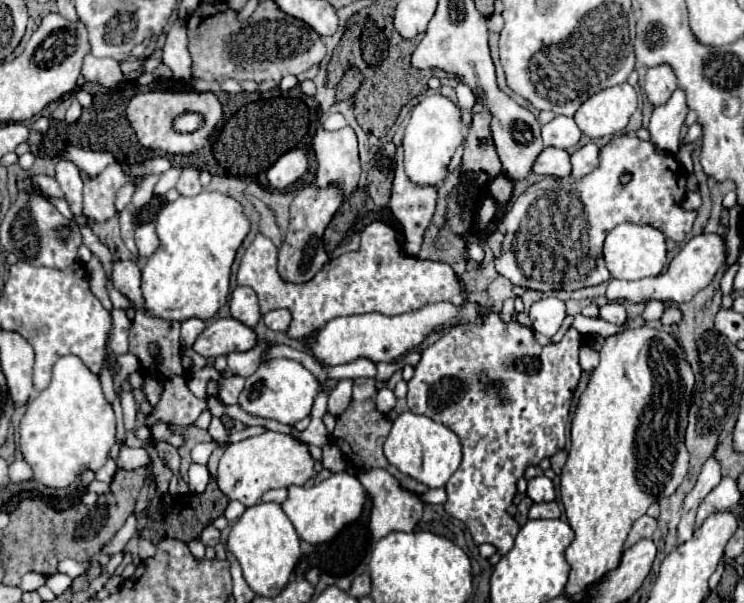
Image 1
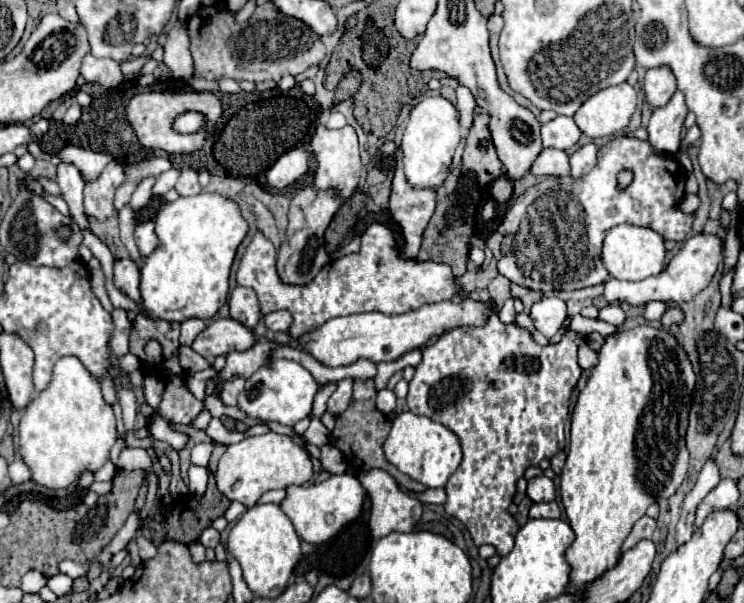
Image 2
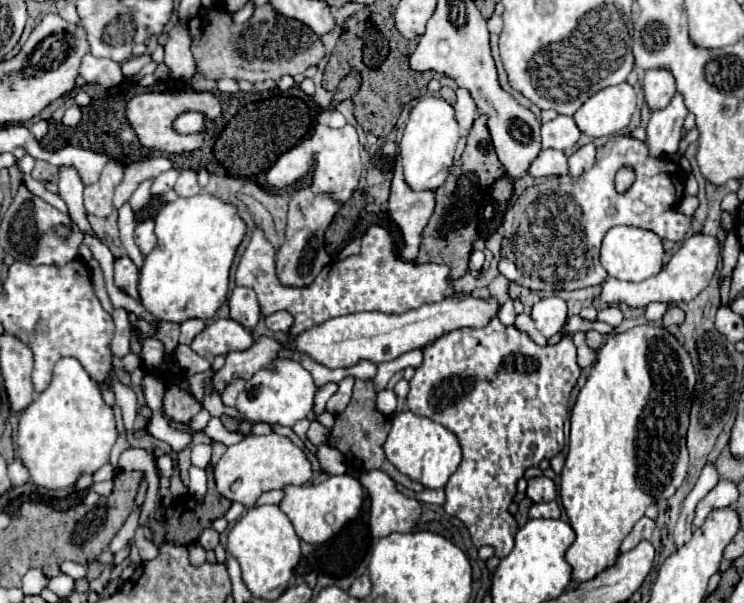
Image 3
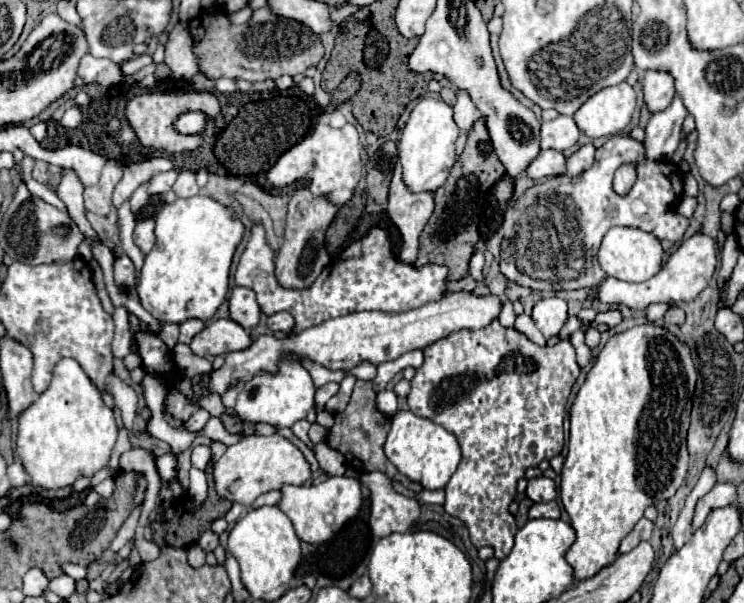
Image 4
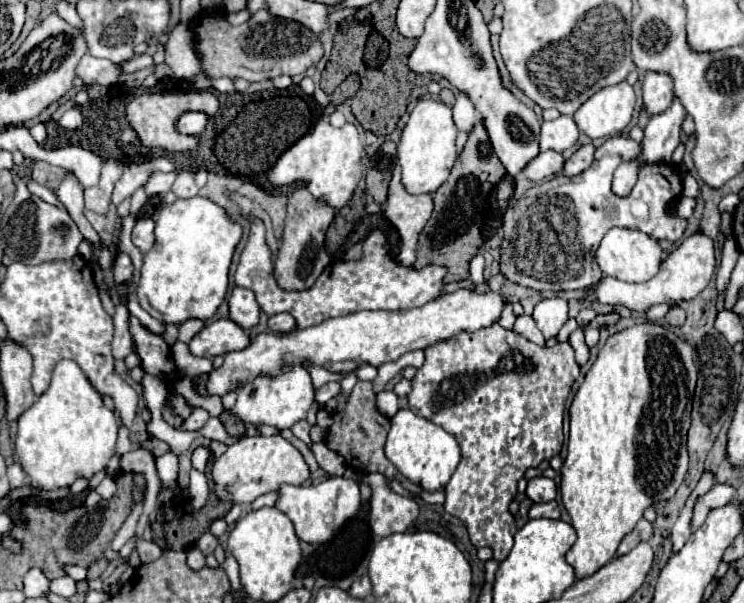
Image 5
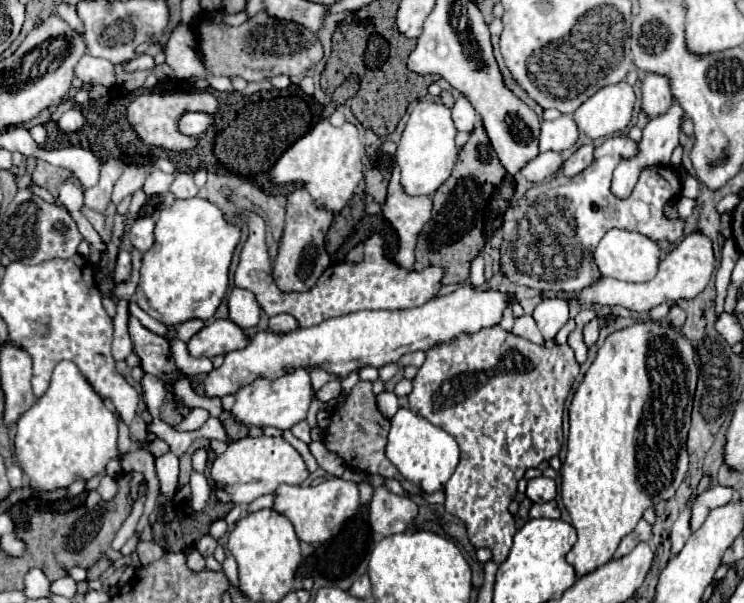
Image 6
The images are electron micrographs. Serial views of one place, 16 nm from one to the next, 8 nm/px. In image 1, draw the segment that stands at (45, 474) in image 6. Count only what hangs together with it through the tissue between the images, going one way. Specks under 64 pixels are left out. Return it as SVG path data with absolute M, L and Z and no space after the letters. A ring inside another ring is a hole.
M78 356L58 358L52 382L34 400L20 422L20 452L34 470L34 480L50 488L70 486L80 472L98 470L106 464L108 452L116 442L116 416L104 398L100 376L94 374Z

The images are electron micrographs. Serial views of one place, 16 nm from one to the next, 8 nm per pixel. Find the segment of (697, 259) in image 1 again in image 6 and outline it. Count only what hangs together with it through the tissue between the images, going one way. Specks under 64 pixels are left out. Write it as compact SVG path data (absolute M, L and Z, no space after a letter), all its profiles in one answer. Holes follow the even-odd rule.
M690 234L686 236L666 258L660 262L658 274L642 284L630 284L616 278L600 278L596 284L588 286L580 294L582 304L606 304L606 306L624 306L628 310L646 314L652 306L662 302L678 302L678 300L690 300L698 296L710 282L714 272L714 248L712 240L704 234Z

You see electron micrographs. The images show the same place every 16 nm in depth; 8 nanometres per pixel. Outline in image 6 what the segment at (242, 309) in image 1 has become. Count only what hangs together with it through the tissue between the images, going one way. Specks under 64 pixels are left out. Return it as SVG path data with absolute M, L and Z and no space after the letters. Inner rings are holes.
M234 288L228 298L228 308L230 308L230 320L236 322L240 328L252 328L258 324L260 316L260 306L252 292L244 288Z

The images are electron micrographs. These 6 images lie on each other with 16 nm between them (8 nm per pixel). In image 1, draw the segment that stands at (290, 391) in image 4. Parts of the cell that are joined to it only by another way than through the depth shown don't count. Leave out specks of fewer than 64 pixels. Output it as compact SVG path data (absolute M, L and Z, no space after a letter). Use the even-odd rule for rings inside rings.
M280 358L280 360L268 360L266 364L260 364L258 370L246 378L238 404L254 416L272 418L292 426L310 414L318 392L320 392L320 382L308 368L304 368L300 362Z

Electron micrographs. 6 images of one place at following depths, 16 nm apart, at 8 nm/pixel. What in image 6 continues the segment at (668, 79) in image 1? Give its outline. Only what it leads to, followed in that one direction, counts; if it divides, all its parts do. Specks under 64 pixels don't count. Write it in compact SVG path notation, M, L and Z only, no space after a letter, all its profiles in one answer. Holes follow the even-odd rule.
M648 72L642 82L642 110L654 118L664 114L672 104L672 90L668 84L668 76L660 76Z

